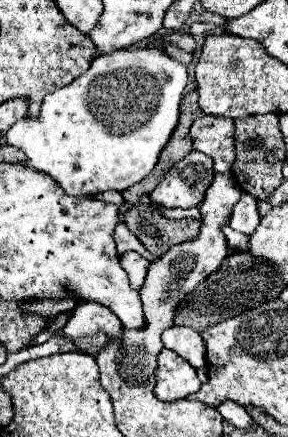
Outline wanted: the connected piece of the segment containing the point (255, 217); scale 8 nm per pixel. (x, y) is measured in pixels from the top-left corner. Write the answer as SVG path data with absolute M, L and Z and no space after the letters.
M243 193L239 203L235 205L235 209L231 213L229 225L239 233L251 235L257 229L259 221L261 221L261 217L257 213L257 199L253 195L249 195L249 193Z

